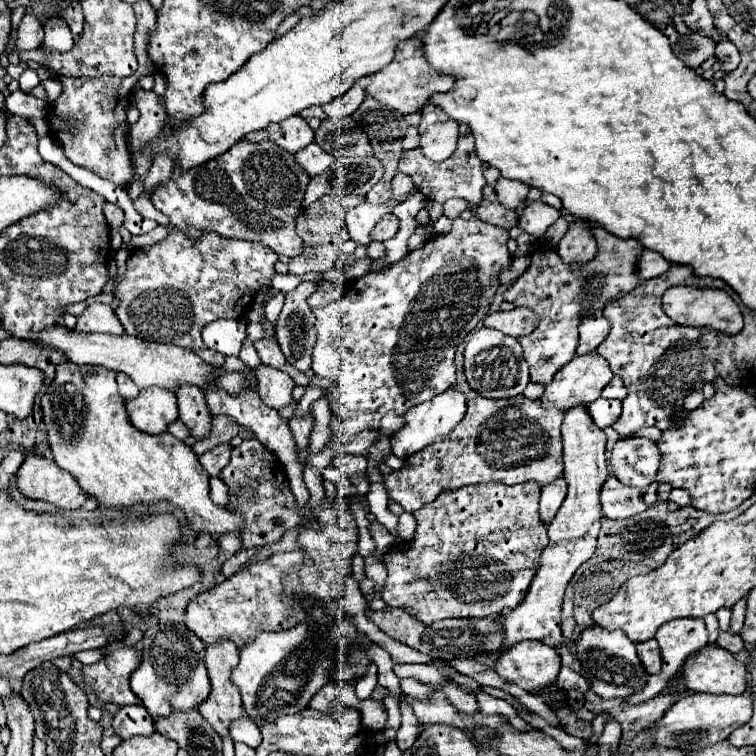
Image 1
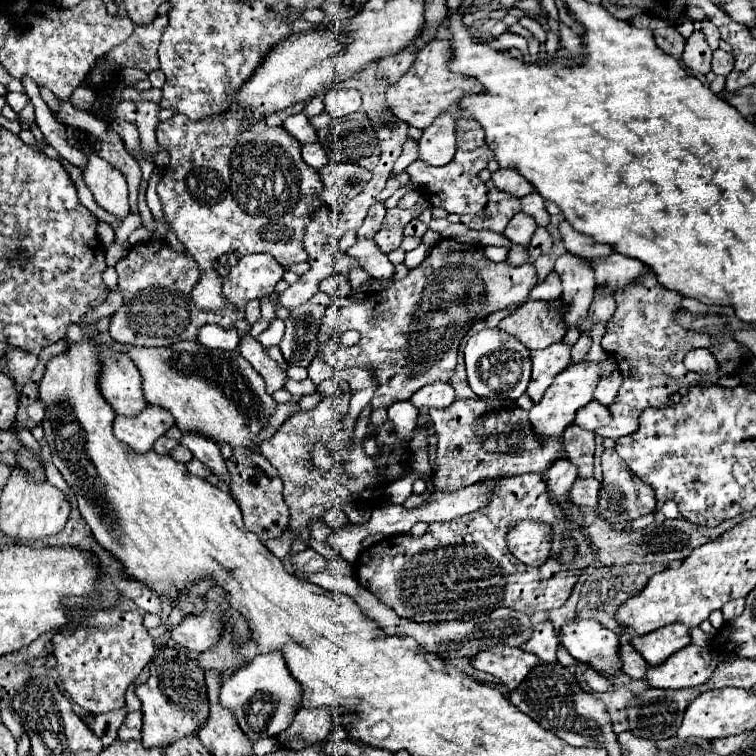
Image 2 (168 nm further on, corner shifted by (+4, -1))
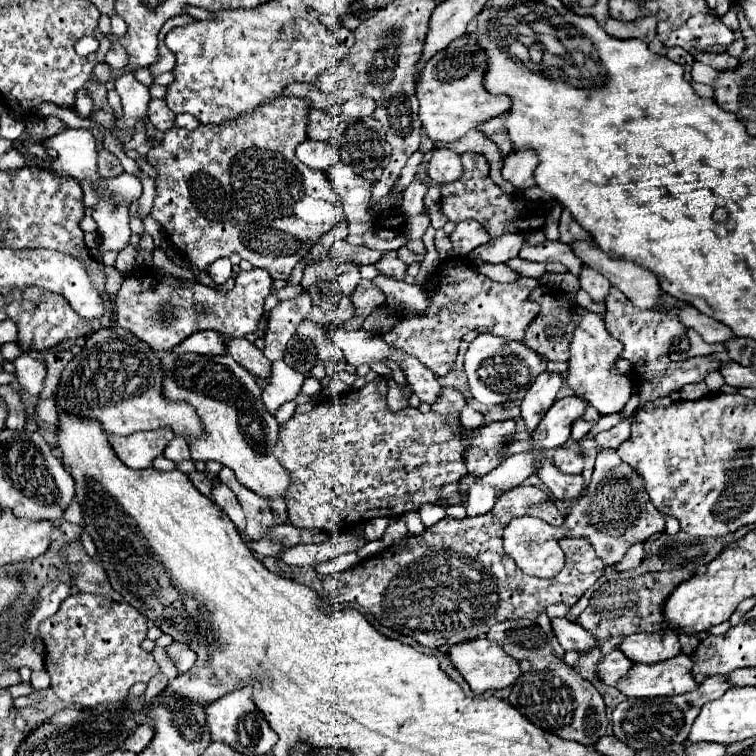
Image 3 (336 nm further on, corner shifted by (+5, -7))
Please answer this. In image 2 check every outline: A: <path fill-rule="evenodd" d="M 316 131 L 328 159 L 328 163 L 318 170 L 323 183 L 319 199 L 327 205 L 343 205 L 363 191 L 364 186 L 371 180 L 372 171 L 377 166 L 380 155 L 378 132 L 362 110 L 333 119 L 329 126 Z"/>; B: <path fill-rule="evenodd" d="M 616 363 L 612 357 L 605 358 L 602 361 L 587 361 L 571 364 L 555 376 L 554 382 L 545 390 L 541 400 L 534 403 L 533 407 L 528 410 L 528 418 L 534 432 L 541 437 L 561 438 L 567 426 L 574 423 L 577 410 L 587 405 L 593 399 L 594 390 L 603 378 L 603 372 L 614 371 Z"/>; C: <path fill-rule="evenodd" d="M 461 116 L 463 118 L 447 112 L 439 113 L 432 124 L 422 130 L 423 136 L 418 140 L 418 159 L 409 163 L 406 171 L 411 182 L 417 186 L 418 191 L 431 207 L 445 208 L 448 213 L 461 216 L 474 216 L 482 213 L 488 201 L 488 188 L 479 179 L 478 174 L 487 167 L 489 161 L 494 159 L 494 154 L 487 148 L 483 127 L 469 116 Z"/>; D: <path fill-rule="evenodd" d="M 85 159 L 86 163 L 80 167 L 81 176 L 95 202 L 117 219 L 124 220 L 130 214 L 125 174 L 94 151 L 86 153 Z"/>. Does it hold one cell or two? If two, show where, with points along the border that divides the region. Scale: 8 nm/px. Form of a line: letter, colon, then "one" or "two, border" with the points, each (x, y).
A: two, border (328, 163), (353, 161), (367, 167), (371, 171)
B: one
C: two, border (457, 117), (455, 119), (456, 148), (453, 157), (444, 165), (437, 166), (418, 159)
D: one

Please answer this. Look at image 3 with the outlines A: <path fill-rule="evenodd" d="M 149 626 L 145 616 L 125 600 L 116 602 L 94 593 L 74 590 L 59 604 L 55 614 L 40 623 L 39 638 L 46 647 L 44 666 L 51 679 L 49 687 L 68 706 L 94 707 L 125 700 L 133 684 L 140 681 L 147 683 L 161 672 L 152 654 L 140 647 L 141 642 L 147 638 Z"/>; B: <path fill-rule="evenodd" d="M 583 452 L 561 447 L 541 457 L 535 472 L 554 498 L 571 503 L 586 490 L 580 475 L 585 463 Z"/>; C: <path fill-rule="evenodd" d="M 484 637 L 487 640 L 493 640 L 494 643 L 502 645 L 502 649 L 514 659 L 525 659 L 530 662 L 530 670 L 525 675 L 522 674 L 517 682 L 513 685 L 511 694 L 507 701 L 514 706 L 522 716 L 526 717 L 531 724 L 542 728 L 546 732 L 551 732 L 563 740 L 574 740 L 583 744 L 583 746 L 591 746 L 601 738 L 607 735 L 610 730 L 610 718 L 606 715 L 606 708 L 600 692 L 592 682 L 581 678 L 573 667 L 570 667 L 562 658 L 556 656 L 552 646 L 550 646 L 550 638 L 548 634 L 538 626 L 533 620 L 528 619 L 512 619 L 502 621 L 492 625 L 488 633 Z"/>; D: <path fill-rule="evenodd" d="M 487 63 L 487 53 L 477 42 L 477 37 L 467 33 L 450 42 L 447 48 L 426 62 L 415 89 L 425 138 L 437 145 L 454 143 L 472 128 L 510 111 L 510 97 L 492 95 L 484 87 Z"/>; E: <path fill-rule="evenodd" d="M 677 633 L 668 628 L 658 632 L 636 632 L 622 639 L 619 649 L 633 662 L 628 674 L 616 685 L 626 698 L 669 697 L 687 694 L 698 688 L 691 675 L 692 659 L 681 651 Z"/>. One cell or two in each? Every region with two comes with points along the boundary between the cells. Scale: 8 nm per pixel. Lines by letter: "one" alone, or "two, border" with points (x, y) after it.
A: one
B: two, border (551, 455), (554, 465), (560, 471), (579, 475)
C: one
D: one
E: two, border (682, 652), (654, 663), (633, 663)

